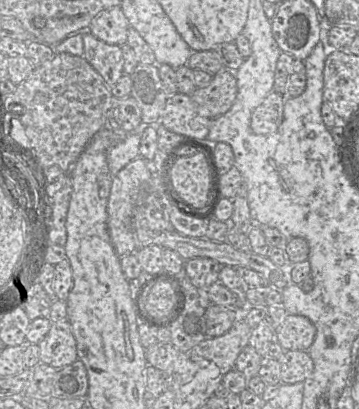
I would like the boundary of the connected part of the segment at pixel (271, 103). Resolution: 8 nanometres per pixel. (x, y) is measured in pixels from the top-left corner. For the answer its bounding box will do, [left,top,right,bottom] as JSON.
[250,91,285,135]

